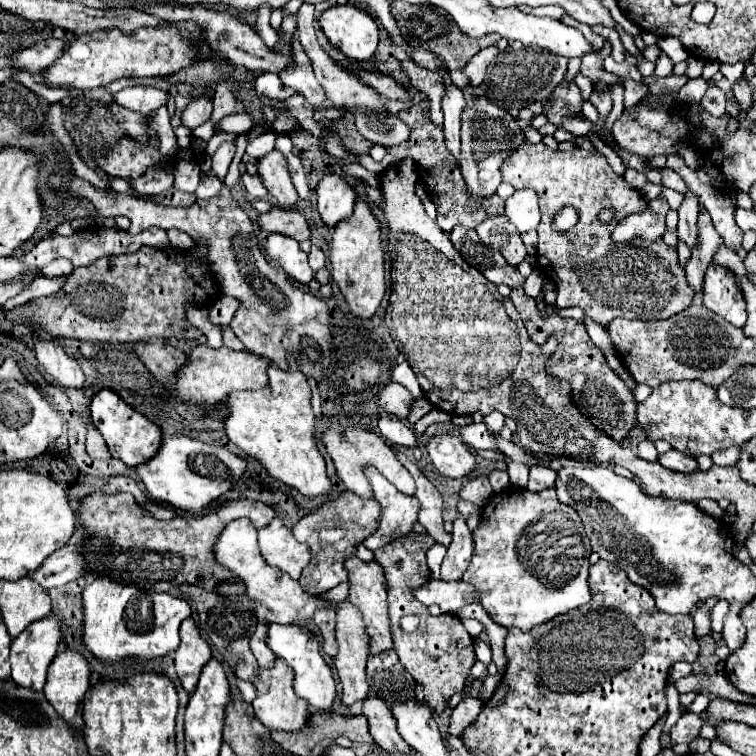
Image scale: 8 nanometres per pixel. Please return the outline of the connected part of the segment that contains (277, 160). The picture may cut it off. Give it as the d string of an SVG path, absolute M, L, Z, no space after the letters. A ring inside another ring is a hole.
M273 150L263 160L259 160L257 174L259 174L263 186L267 188L267 192L273 194L273 198L277 198L281 208L285 208L285 210L297 208L299 196L295 192L295 186L293 186L289 168L287 168L287 160L279 150Z

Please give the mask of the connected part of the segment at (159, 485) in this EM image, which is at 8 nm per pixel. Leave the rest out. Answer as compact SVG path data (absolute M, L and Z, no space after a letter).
M171 436L163 438L155 458L135 466L135 470L153 500L171 504L173 508L201 512L213 500L233 490L237 478L241 478L241 474L245 472L245 466L247 462L243 458L231 454L221 446L209 446L187 436Z

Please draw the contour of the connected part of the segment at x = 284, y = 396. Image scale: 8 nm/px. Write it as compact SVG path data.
M271 366L267 390L235 392L227 398L227 406L231 406L231 414L225 420L227 438L247 456L255 458L271 478L309 500L331 494L333 482L325 472L325 458L317 448L311 388L299 368L289 366L289 370L279 370Z

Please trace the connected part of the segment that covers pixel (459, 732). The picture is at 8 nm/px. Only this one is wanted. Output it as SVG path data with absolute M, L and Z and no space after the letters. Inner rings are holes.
M465 698L463 702L459 702L459 704L453 708L449 732L455 734L457 738L463 738L465 728L471 726L471 724L477 720L481 708L483 708L483 702L481 702L481 700L475 700L475 698Z

